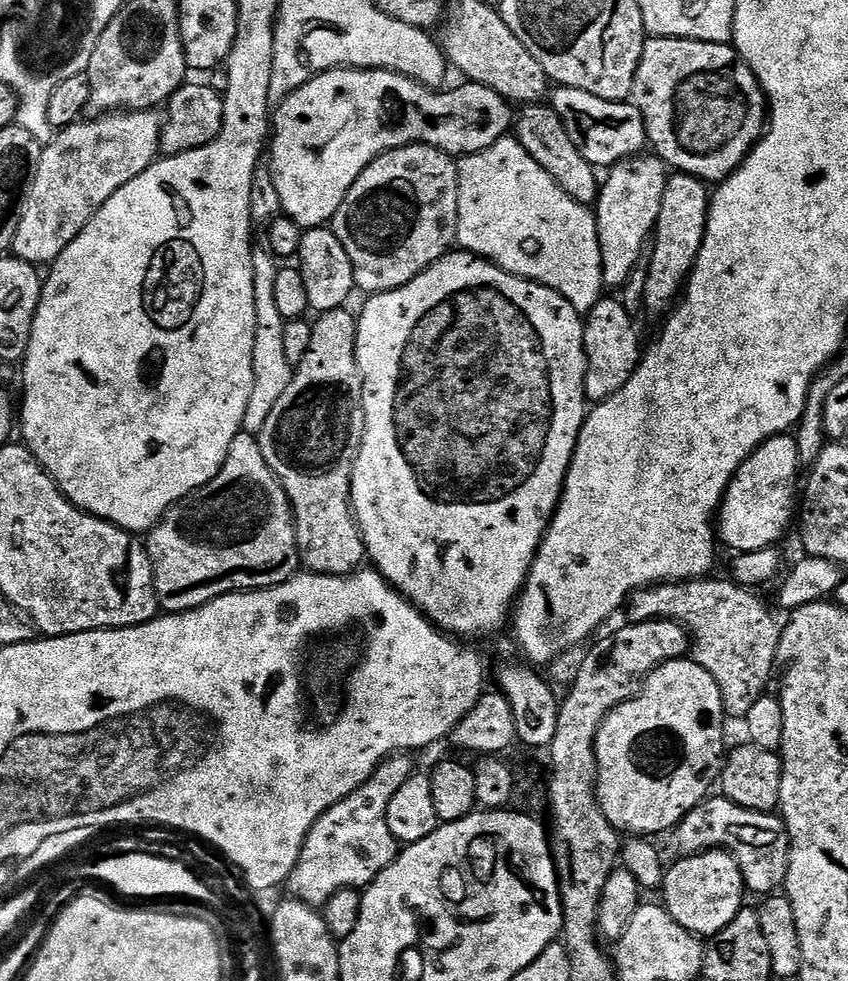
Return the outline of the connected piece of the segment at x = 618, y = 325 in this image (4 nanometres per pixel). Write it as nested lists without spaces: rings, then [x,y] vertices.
[[[602,298],[583,317],[584,353],[588,363],[588,373],[584,379],[584,395],[589,401],[599,402],[618,394],[630,382],[634,370],[640,364],[642,343],[636,329],[637,317],[626,310],[620,299]]]

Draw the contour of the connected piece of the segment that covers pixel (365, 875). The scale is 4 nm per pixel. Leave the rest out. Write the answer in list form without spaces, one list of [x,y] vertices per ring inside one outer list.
[[[408,754],[389,756],[364,784],[354,790],[354,794],[330,806],[330,810],[314,822],[306,834],[294,870],[286,881],[287,895],[291,899],[311,904],[317,910],[323,909],[330,894],[338,894],[338,890],[347,888],[363,890],[374,882],[374,878],[378,878],[378,874],[382,874],[382,870],[386,870],[386,866],[395,862],[398,842],[394,834],[390,834],[386,814],[390,798],[398,794],[398,786],[414,774],[412,759]]]

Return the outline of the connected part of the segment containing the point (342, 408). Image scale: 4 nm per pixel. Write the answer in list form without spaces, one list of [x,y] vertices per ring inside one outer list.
[[[347,307],[335,308],[329,312],[319,313],[312,324],[310,334],[310,348],[306,350],[306,356],[302,358],[300,364],[295,365],[290,386],[278,398],[274,410],[270,410],[270,418],[266,418],[266,426],[258,434],[262,458],[266,458],[266,466],[275,476],[280,479],[280,485],[286,490],[288,501],[292,507],[292,517],[296,523],[296,537],[298,538],[298,554],[300,563],[307,571],[314,574],[326,574],[327,576],[349,576],[352,572],[361,571],[365,563],[366,553],[364,550],[364,539],[360,533],[360,528],[356,524],[356,515],[352,512],[352,467],[356,461],[356,455],[360,453],[360,443],[364,433],[364,383],[362,374],[358,370],[356,361],[356,322],[357,317],[348,313]]]

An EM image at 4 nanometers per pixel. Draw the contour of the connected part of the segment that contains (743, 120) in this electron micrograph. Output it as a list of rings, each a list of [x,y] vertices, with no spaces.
[[[673,36],[645,39],[642,58],[638,62],[638,70],[634,74],[634,86],[632,87],[630,100],[642,114],[651,151],[659,156],[668,165],[669,169],[697,176],[705,182],[713,182],[712,180],[722,182],[734,170],[738,170],[740,163],[748,157],[749,152],[760,141],[768,123],[768,102],[764,98],[764,91],[760,88],[758,78],[752,73],[750,66],[740,59],[740,53],[736,51],[731,43],[715,44],[705,40],[683,40]]]

